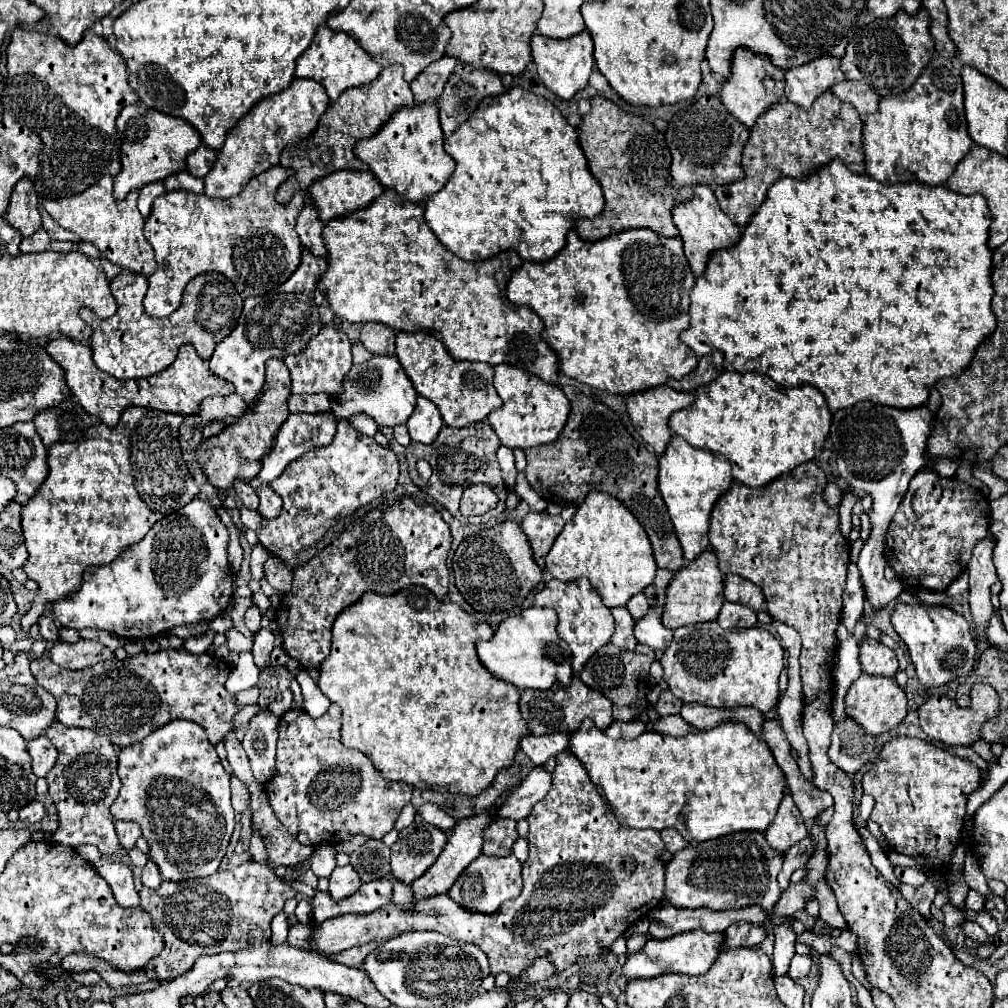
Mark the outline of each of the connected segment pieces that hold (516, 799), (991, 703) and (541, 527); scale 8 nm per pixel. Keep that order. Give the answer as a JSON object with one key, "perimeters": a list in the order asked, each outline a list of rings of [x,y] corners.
{"perimeters":[[[[536,766],[528,778],[496,808],[494,818],[512,818],[512,820],[522,820],[526,818],[534,804],[550,790],[552,774],[546,772],[542,766]]],[[[976,684],[970,692],[970,706],[960,708],[954,700],[946,696],[932,696],[920,706],[920,726],[922,730],[948,746],[972,746],[976,740],[980,740],[982,726],[992,720],[1000,710],[1000,698],[996,690],[988,684]]],[[[530,512],[522,520],[522,530],[532,546],[536,564],[544,570],[544,558],[550,552],[556,536],[562,532],[564,520],[562,516],[550,516],[548,512]]]]}

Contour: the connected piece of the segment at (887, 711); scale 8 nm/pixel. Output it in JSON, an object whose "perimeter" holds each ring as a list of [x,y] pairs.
{"perimeter":[[[862,674],[846,694],[846,714],[850,714],[850,718],[854,718],[870,734],[880,736],[902,724],[902,720],[906,718],[906,702],[906,694],[894,678]]]}

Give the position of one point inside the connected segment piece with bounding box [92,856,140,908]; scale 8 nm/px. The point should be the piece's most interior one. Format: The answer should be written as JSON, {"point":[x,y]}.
{"point":[119,877]}

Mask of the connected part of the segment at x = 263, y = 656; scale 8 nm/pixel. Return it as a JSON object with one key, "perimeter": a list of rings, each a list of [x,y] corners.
{"perimeter":[[[268,628],[258,630],[256,636],[254,636],[254,648],[252,648],[254,662],[256,664],[266,664],[268,658],[270,658],[272,648],[274,648],[274,634],[272,634],[272,630],[268,630]]]}

